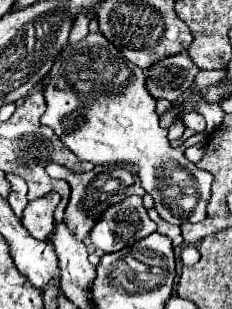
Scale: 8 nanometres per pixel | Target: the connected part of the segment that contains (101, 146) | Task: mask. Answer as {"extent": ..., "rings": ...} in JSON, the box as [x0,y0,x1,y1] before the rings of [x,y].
{"extent":[42,33,212,225],"rings":[[[88,33],[82,41],[74,45],[66,45],[62,53],[54,59],[54,65],[48,73],[44,85],[44,99],[46,99],[46,113],[42,115],[42,125],[50,127],[58,139],[74,151],[80,159],[90,161],[94,165],[118,165],[118,163],[132,163],[138,167],[138,177],[142,187],[148,195],[156,201],[158,215],[174,225],[182,223],[198,223],[206,217],[206,205],[210,199],[210,183],[212,175],[198,169],[184,157],[184,151],[189,146],[204,142],[207,138],[205,131],[198,132],[183,145],[170,147],[166,139],[166,129],[158,125],[158,115],[154,111],[156,99],[146,91],[146,73],[138,69],[134,63],[126,61],[118,49],[102,35],[102,33]]]}

